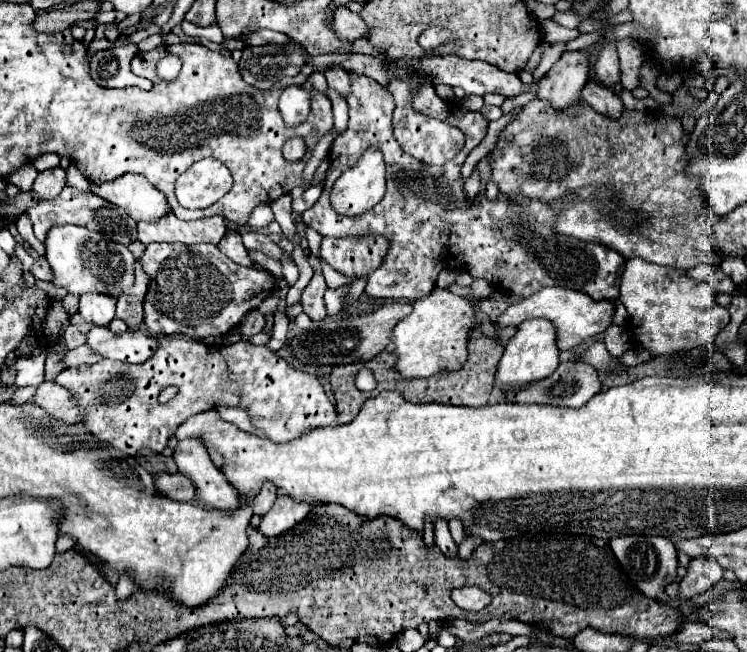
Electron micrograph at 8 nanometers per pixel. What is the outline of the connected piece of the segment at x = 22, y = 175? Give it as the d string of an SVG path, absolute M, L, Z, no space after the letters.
M23 165L23 169L17 169L15 173L11 173L11 177L7 177L7 181L17 185L21 191L29 191L35 177L37 177L37 169L33 165Z

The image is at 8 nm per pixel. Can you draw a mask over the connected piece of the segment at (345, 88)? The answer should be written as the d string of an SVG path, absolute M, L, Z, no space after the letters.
M327 69L327 73L323 73L327 77L327 83L331 89L335 89L337 93L341 93L343 99L347 99L349 95L349 87L351 87L351 79L347 73L343 73L341 69Z

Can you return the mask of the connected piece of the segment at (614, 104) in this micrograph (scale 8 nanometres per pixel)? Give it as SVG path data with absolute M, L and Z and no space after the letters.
M593 81L587 83L587 89L583 89L583 101L587 101L597 113L609 117L609 119L619 119L625 113L625 105L619 99L619 95L615 95L611 89L597 85Z

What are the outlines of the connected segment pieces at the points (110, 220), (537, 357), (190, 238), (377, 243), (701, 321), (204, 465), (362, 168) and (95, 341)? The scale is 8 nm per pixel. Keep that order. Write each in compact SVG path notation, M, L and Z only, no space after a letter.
M65 187L55 199L51 201L39 201L37 205L33 205L31 209L27 209L27 215L33 223L33 229L35 229L35 237L43 243L45 237L47 237L47 231L55 225L67 225L67 223L73 223L73 225L81 225L81 227L87 227L91 231L97 231L97 233L103 233L107 235L111 241L117 241L117 243L123 243L123 245L129 245L131 241L137 239L137 223L131 221L131 217L119 209L117 205L111 205L109 201L103 201L101 197L95 197L95 193L81 193L77 189L71 189L71 187Z
M531 319L517 327L515 337L509 339L505 345L503 357L497 367L495 375L495 387L501 391L507 389L519 389L531 383L537 383L541 379L547 379L559 365L559 349L555 345L555 329L549 321L543 319Z
M173 213L163 217L163 221L155 223L139 223L139 241L149 245L153 241L163 243L219 243L225 235L225 219L223 215L213 215L194 221L177 219Z
M323 237L319 255L335 271L345 277L367 277L387 253L383 237L365 237L363 241L351 241L351 237Z
M631 259L625 265L621 287L621 303L629 313L633 313L633 337L641 349L649 351L653 357L707 345L715 339L721 327L729 323L729 313L717 303L711 285L697 283L685 277L685 273L679 269L659 267L643 259Z
M179 441L173 451L173 459L179 471L195 485L195 495L201 505L223 513L233 513L241 507L239 495L211 463L207 449L203 449L199 441Z
M371 147L359 163L345 171L331 193L331 205L337 213L355 217L369 211L383 199L385 193L385 163L379 149Z
M91 327L85 333L87 347L91 347L97 355L127 361L127 363L143 363L155 351L155 337L143 331L127 331L123 335L113 335L107 327Z

